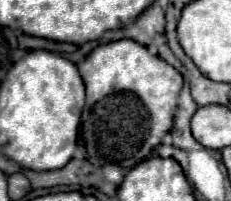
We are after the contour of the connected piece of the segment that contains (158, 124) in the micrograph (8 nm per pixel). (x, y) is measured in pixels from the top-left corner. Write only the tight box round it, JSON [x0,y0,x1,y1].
[78,39,182,169]

